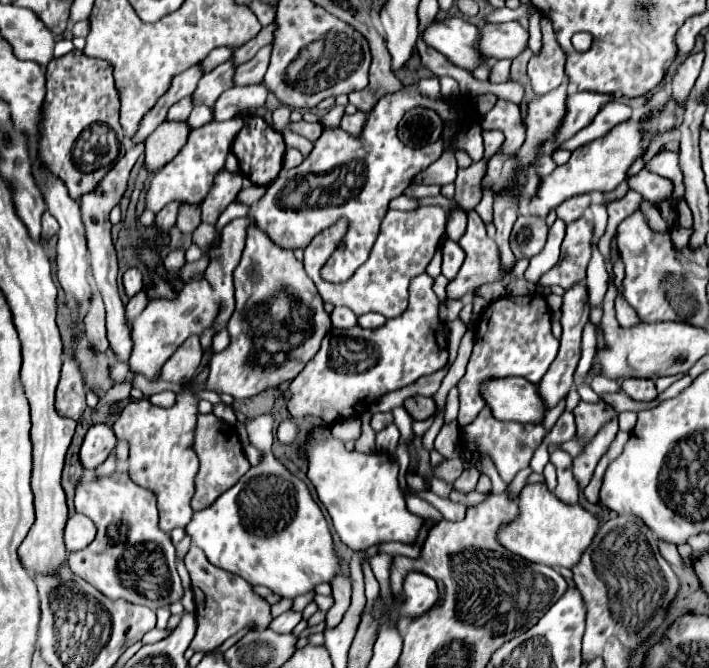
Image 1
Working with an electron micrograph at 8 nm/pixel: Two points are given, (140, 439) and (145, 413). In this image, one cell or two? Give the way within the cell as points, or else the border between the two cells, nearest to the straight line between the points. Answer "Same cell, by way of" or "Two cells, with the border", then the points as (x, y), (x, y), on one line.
Same cell, by way of (145, 427)

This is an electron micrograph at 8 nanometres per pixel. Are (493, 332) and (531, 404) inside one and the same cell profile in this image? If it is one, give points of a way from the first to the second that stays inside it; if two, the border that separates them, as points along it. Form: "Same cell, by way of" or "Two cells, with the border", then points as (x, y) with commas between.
Two cells, with the border (486, 406), (485, 400), (480, 394), (481, 385), (482, 382), (485, 382), (485, 379), (504, 378), (504, 376), (522, 377), (533, 381), (537, 386)

